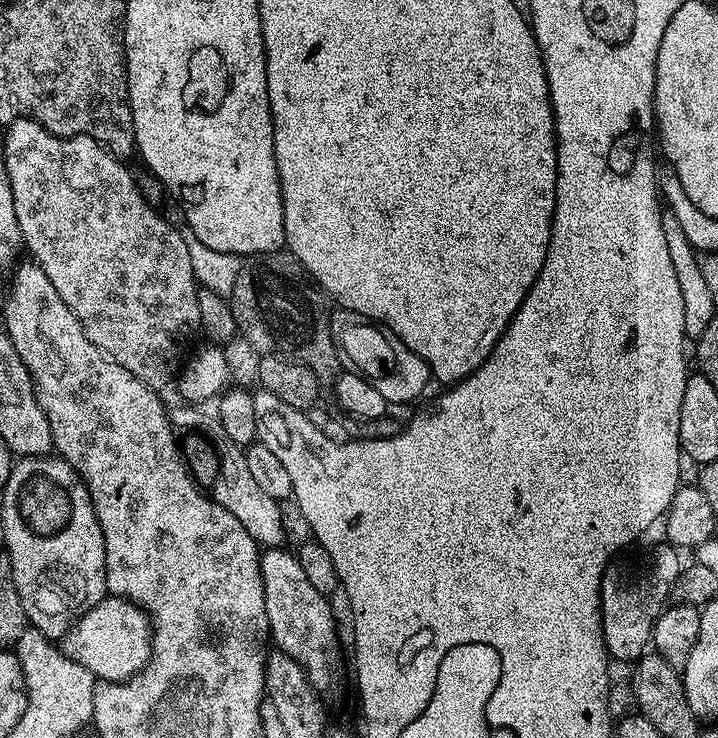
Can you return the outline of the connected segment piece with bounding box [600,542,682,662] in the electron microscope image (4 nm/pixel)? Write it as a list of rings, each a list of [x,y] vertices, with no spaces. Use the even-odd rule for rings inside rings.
[[[661,542],[652,554],[648,574],[639,579],[615,564],[604,571],[600,582],[600,621],[603,626],[604,646],[613,659],[632,662],[645,653],[651,641],[652,627],[662,613],[682,571],[679,551],[673,545]]]

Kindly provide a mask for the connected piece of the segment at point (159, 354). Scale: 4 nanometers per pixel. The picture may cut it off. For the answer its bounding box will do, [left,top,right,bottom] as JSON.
[2,119,200,390]

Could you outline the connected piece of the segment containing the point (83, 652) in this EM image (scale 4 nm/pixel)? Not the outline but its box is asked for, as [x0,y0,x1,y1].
[58,594,152,681]

